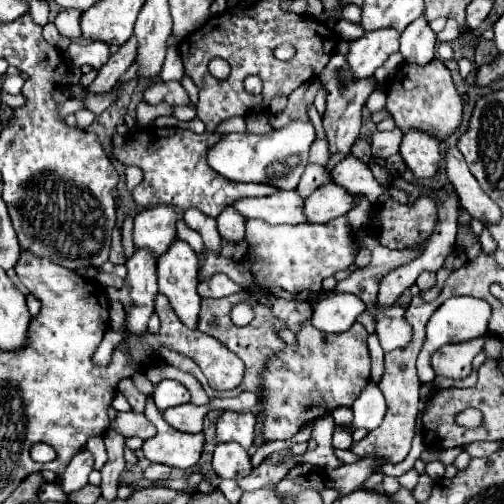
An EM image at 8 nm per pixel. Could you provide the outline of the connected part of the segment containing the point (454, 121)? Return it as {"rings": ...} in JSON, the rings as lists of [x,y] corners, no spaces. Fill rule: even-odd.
{"rings":[[[434,58],[430,64],[424,66],[402,64],[400,72],[392,78],[388,86],[386,108],[390,110],[396,126],[402,132],[418,128],[436,136],[438,140],[444,140],[450,132],[454,132],[462,120],[462,98],[456,92],[450,70],[440,58]]]}

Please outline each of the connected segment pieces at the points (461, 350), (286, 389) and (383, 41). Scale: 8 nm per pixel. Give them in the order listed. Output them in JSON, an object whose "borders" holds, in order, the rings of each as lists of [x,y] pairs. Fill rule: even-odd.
{"borders":[[[[484,338],[460,342],[460,344],[446,344],[432,356],[432,368],[436,376],[446,376],[452,380],[462,380],[472,372],[472,360],[482,350]]],[[[360,322],[352,324],[348,332],[340,332],[340,334],[324,334],[312,328],[312,324],[302,324],[300,330],[296,332],[296,338],[298,344],[286,346],[284,352],[280,352],[276,358],[270,360],[264,372],[260,398],[266,408],[266,422],[264,422],[266,440],[286,440],[294,436],[300,426],[324,414],[330,414],[336,406],[352,406],[352,402],[358,398],[358,394],[370,380],[370,354],[366,346],[368,332]]],[[[380,28],[366,32],[362,38],[350,42],[348,64],[354,76],[366,78],[380,68],[390,54],[400,48],[400,32],[396,28]]]]}

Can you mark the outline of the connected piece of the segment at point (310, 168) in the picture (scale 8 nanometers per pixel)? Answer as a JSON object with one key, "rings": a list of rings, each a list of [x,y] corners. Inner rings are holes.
{"rings":[[[308,164],[302,178],[300,178],[300,184],[296,186],[296,192],[301,197],[307,198],[314,190],[324,186],[324,184],[330,184],[330,182],[332,182],[332,176],[322,166]]]}

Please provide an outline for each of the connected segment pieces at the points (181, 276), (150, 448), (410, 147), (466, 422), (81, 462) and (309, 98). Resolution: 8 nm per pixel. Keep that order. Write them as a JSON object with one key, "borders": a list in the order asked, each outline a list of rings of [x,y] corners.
{"borders":[[[[176,238],[168,252],[164,252],[162,256],[158,256],[156,262],[156,270],[158,270],[158,290],[160,294],[164,294],[174,312],[178,314],[178,318],[188,326],[188,328],[196,328],[196,320],[198,320],[198,310],[200,310],[200,296],[196,292],[198,286],[198,268],[200,268],[200,258],[196,256],[196,252],[190,248],[188,242]]],[[[152,395],[147,397],[144,416],[156,426],[156,436],[144,440],[142,444],[142,452],[150,462],[186,470],[200,460],[205,443],[203,432],[189,434],[170,428],[164,422]]],[[[406,132],[400,154],[416,178],[430,178],[438,170],[440,142],[432,136],[424,136],[424,132]]],[[[470,408],[470,410],[460,412],[460,414],[456,416],[456,422],[458,422],[462,428],[480,428],[480,424],[484,422],[484,416],[482,416],[480,410]]],[[[82,448],[72,458],[72,462],[68,464],[68,468],[66,468],[66,472],[60,480],[64,492],[70,494],[70,492],[80,490],[82,486],[86,486],[88,484],[88,474],[92,472],[92,468],[94,468],[94,456],[86,448]]],[[[314,78],[314,80],[306,82],[306,84],[302,84],[300,88],[296,88],[296,90],[288,96],[288,106],[286,106],[286,110],[280,112],[280,114],[276,114],[276,118],[270,120],[270,124],[272,124],[274,128],[282,128],[284,124],[290,124],[292,120],[310,120],[306,108],[314,104],[314,98],[316,98],[318,90],[320,90],[318,78]]]]}

